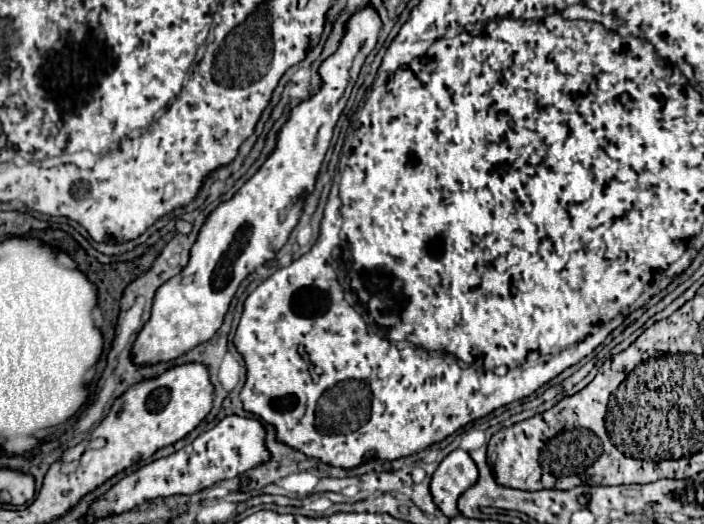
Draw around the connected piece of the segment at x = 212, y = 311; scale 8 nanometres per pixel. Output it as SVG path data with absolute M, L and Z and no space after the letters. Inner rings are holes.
M366 5L364 9L356 11L344 27L344 37L338 45L338 49L322 61L318 75L322 79L322 85L318 89L318 93L314 93L310 99L298 103L292 111L288 121L280 127L278 135L276 135L276 147L274 151L268 155L268 159L262 163L262 167L234 193L232 199L220 203L202 223L196 243L190 249L190 261L188 265L172 279L168 279L166 283L162 283L154 295L154 305L152 305L152 315L150 319L144 323L142 331L136 335L136 341L132 345L132 353L130 359L134 361L134 365L154 365L154 363L168 363L178 359L180 355L188 353L190 349L194 349L200 343L206 343L214 337L214 333L220 329L224 315L228 311L228 305L238 289L238 285L242 283L242 279L246 279L256 267L264 265L266 261L274 259L276 253L282 249L282 245L286 243L290 231L296 227L300 213L302 213L302 205L304 205L304 197L308 193L312 193L314 183L316 183L316 175L320 171L320 165L324 161L324 155L330 147L330 139L332 139L332 131L334 125L342 113L342 109L346 107L346 101L350 97L350 91L358 79L360 67L364 65L364 59L370 55L370 51L376 47L378 35L382 29L382 21L378 11L372 5Z

